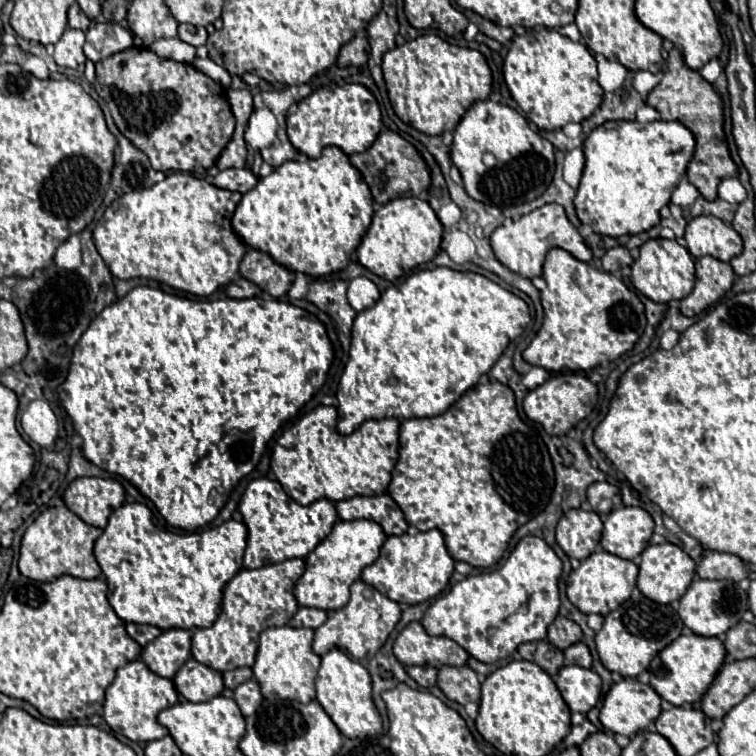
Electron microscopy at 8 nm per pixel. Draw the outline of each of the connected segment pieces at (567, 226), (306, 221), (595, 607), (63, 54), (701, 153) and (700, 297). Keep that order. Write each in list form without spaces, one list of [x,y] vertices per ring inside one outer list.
[[[548,203],[540,209],[534,209],[532,213],[520,217],[518,221],[506,221],[504,225],[500,225],[490,235],[490,245],[494,249],[496,259],[506,269],[510,269],[510,271],[514,271],[522,277],[528,277],[528,279],[534,279],[534,277],[542,275],[544,255],[552,247],[560,247],[560,249],[568,251],[578,261],[590,261],[592,259],[592,251],[588,249],[586,241],[582,239],[578,229],[566,219],[566,213],[564,213],[562,205],[558,205],[558,203]]]
[[[326,147],[318,159],[286,161],[268,177],[260,177],[258,185],[242,195],[232,217],[232,229],[244,245],[268,253],[278,265],[292,273],[306,273],[316,279],[348,265],[350,255],[356,251],[372,221],[372,213],[372,195],[362,175],[358,175],[350,165],[348,155],[338,147]]]
[[[594,551],[590,557],[586,557],[578,569],[570,573],[566,579],[566,595],[574,607],[578,607],[582,613],[596,613],[596,615],[608,615],[614,611],[614,607],[620,607],[636,587],[638,567],[622,557],[616,557],[608,551]]]
[[[66,29],[64,35],[60,37],[60,41],[54,45],[54,61],[60,67],[70,67],[70,69],[78,69],[78,65],[82,65],[86,61],[84,53],[82,53],[82,45],[84,45],[84,31],[78,29]]]
[[[676,47],[668,53],[666,63],[668,63],[666,73],[662,75],[660,83],[648,93],[646,103],[660,113],[662,121],[678,121],[694,133],[696,149],[694,149],[694,159],[688,163],[686,179],[700,191],[700,195],[704,199],[714,201],[718,183],[722,179],[738,173],[738,169],[728,153],[728,145],[726,145],[726,137],[724,137],[722,99],[714,91],[714,87],[710,83],[706,83],[706,79],[702,79],[702,75],[698,71],[686,67],[682,53]]]
[[[714,257],[696,259],[696,285],[688,297],[682,299],[680,311],[686,317],[700,315],[706,307],[716,303],[734,283],[734,271],[728,263]]]

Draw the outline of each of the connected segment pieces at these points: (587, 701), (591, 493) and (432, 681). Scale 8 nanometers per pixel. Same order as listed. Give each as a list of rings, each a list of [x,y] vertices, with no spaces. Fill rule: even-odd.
[[[564,665],[556,675],[556,687],[570,711],[588,713],[600,699],[602,681],[592,669]]]
[[[592,483],[586,491],[588,503],[595,512],[609,513],[614,507],[620,507],[620,491],[610,483]]]
[[[406,667],[408,675],[422,688],[431,688],[436,685],[436,669],[432,667]]]

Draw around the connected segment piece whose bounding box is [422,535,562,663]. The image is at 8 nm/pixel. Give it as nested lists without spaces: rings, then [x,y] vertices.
[[[526,535],[518,541],[506,563],[494,571],[470,575],[426,609],[422,625],[428,635],[442,635],[456,641],[470,657],[482,663],[506,659],[520,643],[546,639],[546,629],[558,615],[558,579],[562,561],[540,537]]]

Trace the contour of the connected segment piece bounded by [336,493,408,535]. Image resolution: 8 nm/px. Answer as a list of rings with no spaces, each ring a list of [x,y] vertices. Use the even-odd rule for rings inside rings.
[[[388,493],[378,497],[352,497],[336,503],[338,517],[346,521],[346,503],[350,503],[350,513],[354,519],[370,519],[382,525],[386,535],[402,535],[408,531],[408,523],[400,507],[392,501]]]

